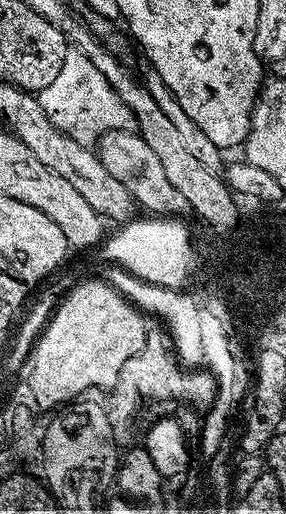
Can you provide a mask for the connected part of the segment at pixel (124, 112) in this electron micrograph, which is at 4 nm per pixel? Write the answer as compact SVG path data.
M75 49L69 50L68 56L62 61L62 69L58 69L58 77L54 77L52 84L46 85L46 89L38 92L38 98L42 113L46 115L50 125L63 135L68 135L75 143L92 145L108 131L132 131L134 127L130 109L118 97L115 89L106 81L106 77L102 77L98 69L94 69L94 61L90 61Z

